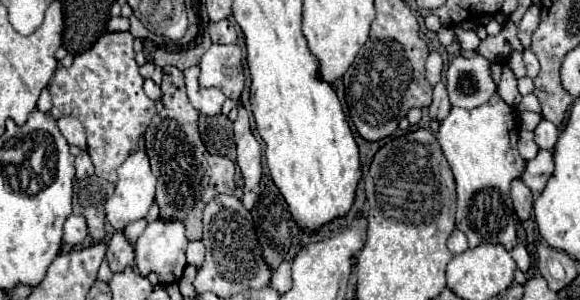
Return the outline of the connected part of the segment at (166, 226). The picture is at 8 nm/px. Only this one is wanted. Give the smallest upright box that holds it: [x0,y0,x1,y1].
[134,218,188,284]

